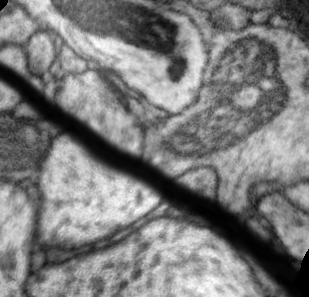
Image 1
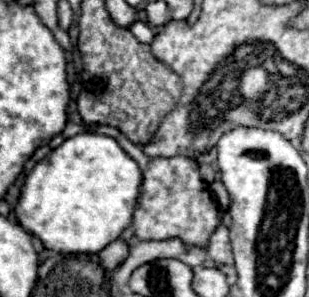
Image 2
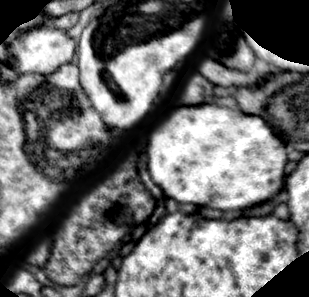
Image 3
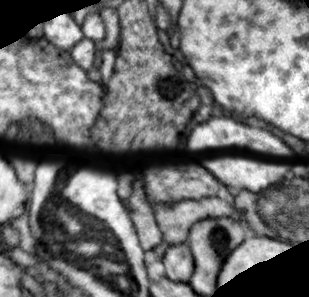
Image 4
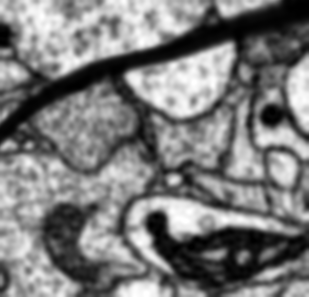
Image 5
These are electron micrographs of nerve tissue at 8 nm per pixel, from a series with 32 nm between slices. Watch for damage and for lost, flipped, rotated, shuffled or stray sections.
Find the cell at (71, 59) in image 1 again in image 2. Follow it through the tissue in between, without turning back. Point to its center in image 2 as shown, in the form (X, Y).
(220, 251)

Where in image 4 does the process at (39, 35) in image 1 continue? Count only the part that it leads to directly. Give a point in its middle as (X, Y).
(178, 264)

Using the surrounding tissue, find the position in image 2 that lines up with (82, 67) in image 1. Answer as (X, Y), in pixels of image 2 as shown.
(221, 234)

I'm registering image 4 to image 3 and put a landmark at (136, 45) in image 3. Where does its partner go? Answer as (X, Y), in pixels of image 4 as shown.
(85, 215)

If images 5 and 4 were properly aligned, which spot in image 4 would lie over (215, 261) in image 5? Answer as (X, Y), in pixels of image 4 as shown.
(70, 230)

